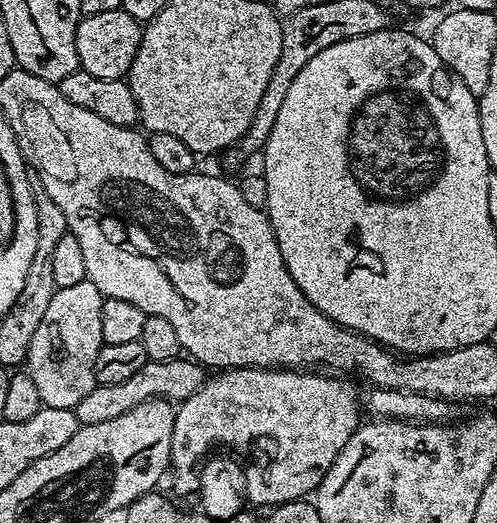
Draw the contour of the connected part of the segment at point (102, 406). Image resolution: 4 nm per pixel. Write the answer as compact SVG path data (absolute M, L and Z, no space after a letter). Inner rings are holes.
M176 359L174 361L147 361L137 375L125 379L125 383L109 383L108 385L96 385L81 403L74 407L75 418L79 420L80 426L96 425L105 423L105 419L115 419L117 415L123 415L137 403L145 403L154 397L162 397L172 403L184 401L193 391L203 386L205 380L204 366L191 359Z

